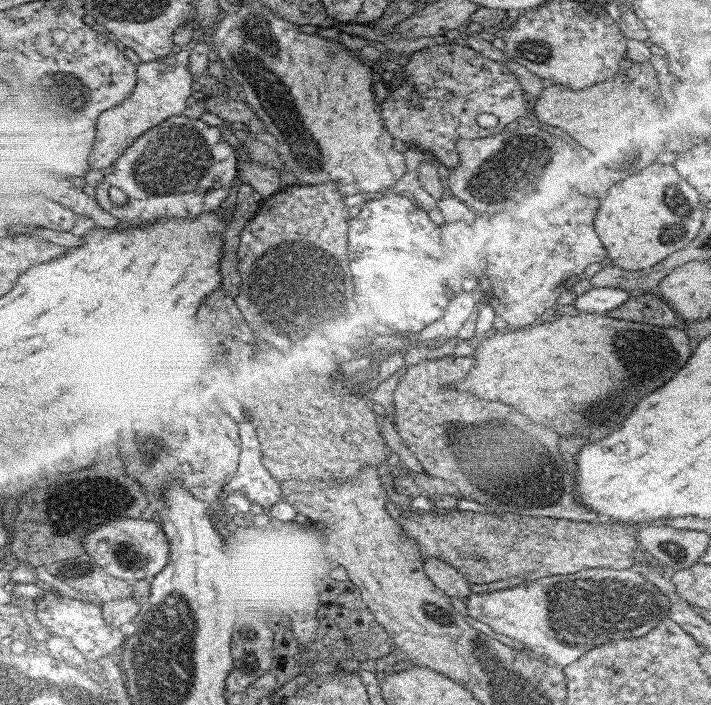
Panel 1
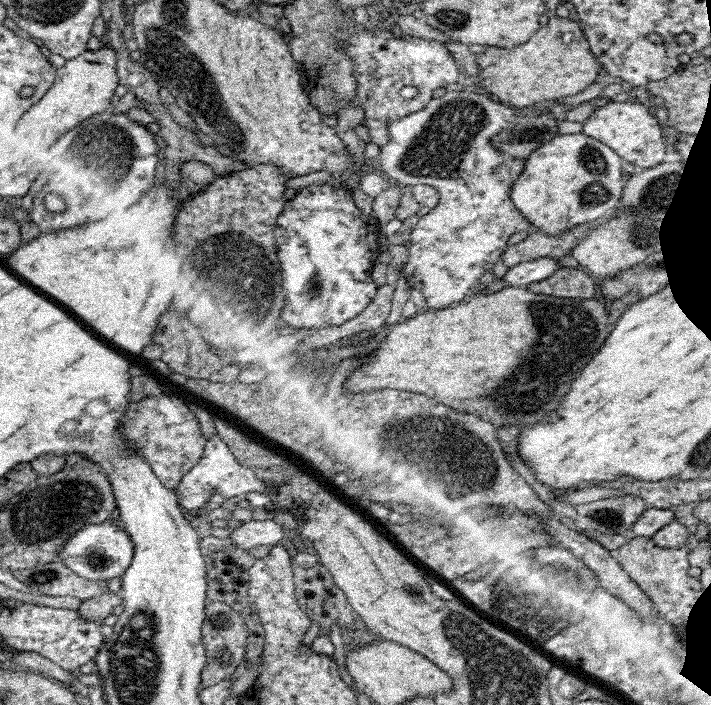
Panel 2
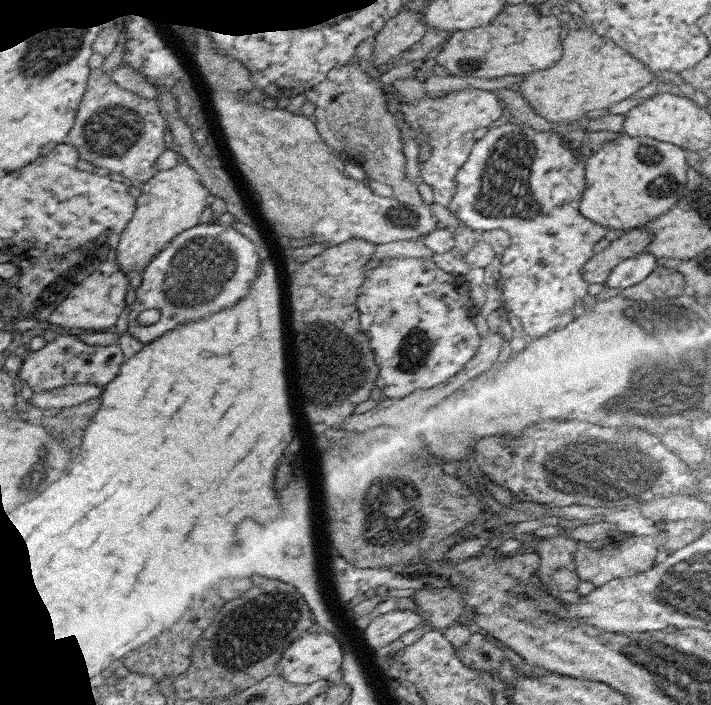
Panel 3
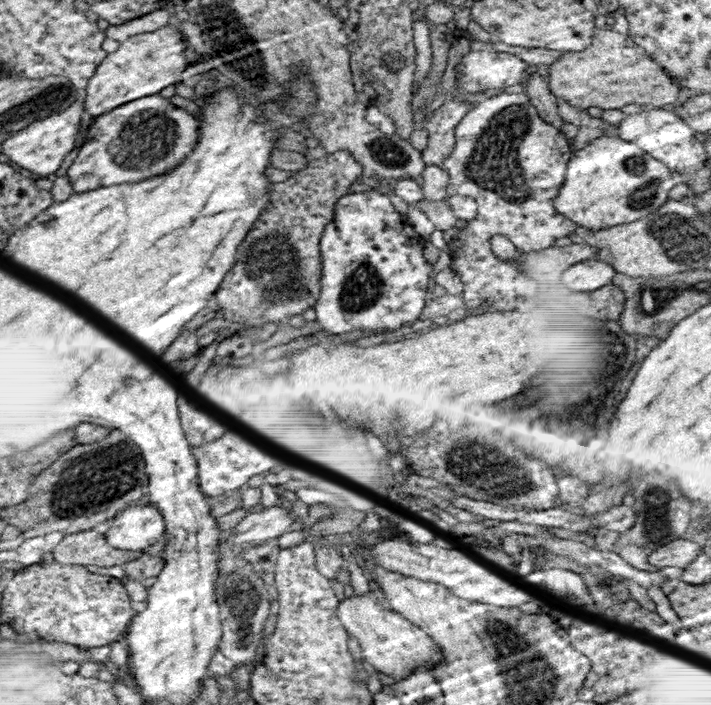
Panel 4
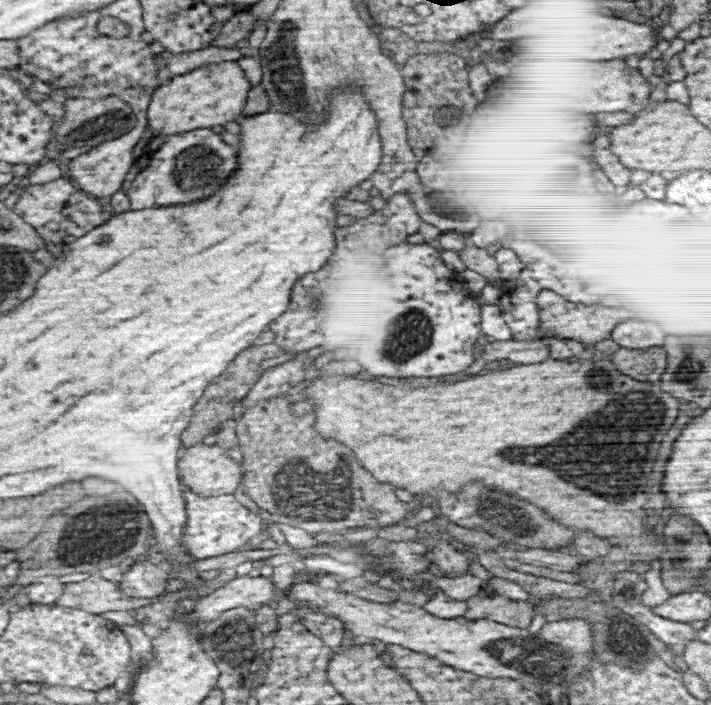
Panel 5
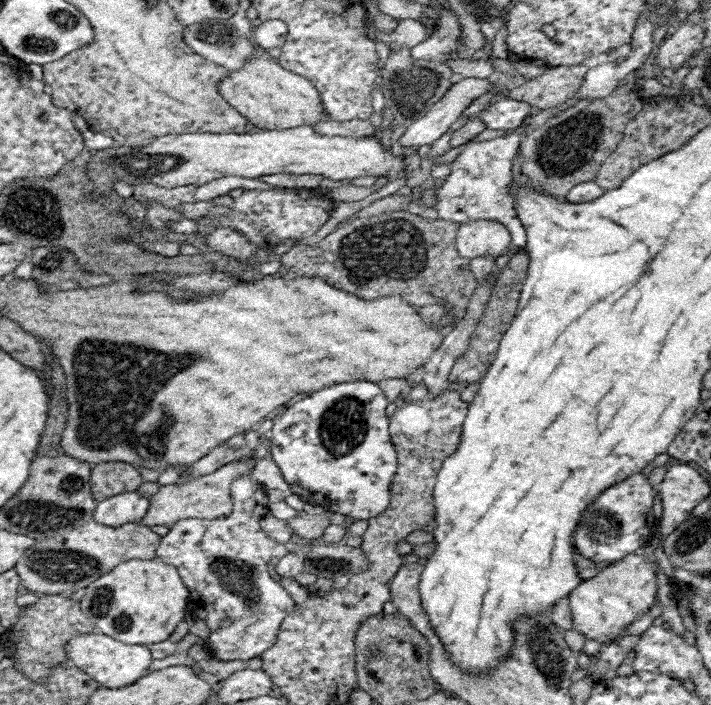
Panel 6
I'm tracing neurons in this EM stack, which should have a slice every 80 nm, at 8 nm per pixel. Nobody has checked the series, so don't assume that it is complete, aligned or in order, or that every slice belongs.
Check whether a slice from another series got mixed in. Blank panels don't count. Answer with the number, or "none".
none

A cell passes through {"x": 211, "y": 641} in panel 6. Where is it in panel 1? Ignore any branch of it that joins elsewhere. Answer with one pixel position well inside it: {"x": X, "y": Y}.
{"x": 526, "y": 271}

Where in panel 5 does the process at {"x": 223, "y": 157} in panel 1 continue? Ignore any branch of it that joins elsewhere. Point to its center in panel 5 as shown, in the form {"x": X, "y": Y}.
{"x": 181, "y": 168}

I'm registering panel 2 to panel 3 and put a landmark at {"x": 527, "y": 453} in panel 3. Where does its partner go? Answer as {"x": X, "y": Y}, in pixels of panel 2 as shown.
{"x": 379, "y": 425}

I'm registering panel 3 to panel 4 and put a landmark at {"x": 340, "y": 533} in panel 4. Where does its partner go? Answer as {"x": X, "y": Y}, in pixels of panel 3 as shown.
{"x": 465, "y": 615}

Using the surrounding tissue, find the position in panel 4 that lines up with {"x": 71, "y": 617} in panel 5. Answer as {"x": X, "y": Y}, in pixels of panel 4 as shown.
{"x": 72, "y": 574}

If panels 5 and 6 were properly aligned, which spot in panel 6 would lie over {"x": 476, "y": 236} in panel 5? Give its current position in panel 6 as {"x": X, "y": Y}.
{"x": 311, "y": 547}

